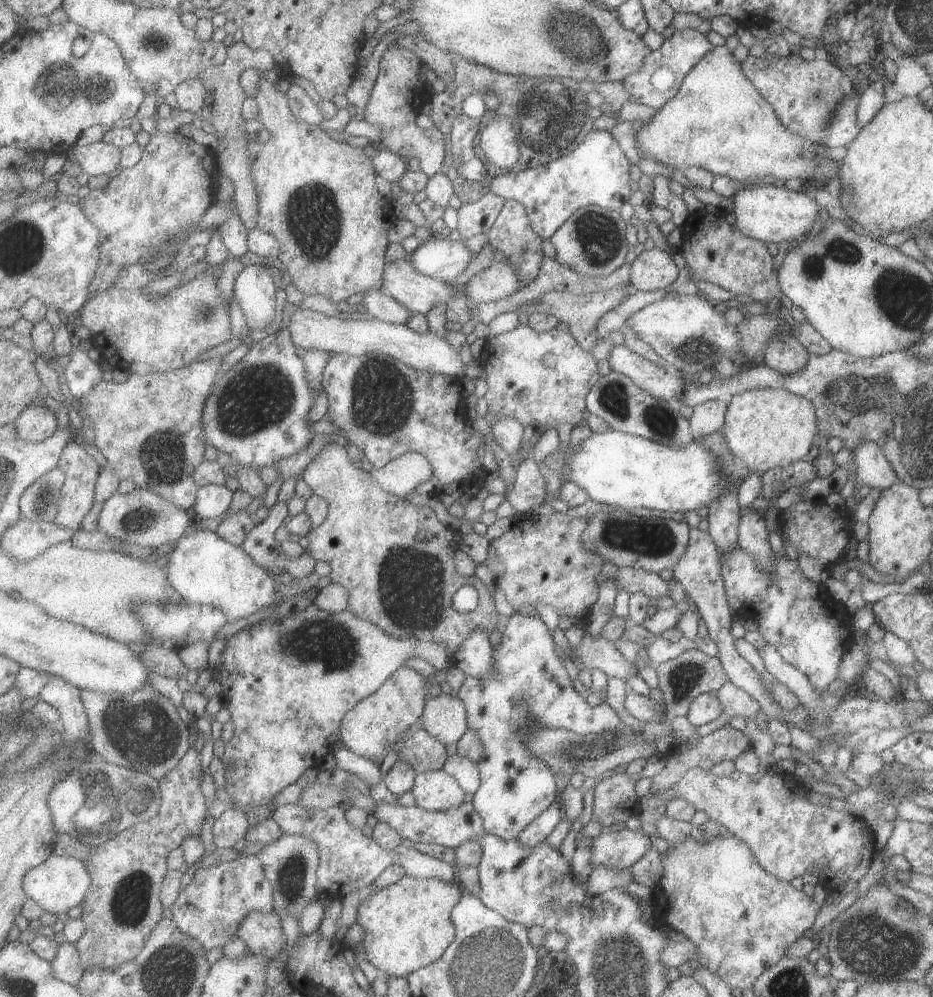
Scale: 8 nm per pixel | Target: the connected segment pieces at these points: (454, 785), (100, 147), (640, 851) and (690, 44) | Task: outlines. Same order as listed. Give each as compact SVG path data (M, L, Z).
M445 769L419 774L413 793L418 806L428 811L448 811L467 803L467 791Z
M104 140L84 147L75 147L67 152L93 177L110 175L121 167L123 150Z
M626 826L611 828L610 830L604 830L601 836L598 836L592 842L592 855L591 862L592 867L596 865L603 865L604 867L615 867L618 869L630 869L645 853L648 853L654 846L655 837L646 836L642 828L636 831L630 830Z
M685 29L674 32L670 40L666 40L658 50L651 51L643 61L643 66L622 80L625 90L637 102L652 107L658 113L681 88L686 74L694 69L706 54L709 54L714 45L706 35L695 29Z

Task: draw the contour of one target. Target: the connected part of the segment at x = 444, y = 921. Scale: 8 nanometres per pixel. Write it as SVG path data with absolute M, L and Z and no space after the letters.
M407 875L401 882L381 889L360 910L359 924L366 930L363 943L368 960L391 978L409 978L415 971L441 961L457 938L457 924L454 923L453 913L464 898L465 889L460 881L446 881L440 878L422 879Z

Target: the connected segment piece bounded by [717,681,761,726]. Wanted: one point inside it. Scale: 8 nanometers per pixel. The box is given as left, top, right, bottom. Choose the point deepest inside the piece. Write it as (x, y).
(734, 702)

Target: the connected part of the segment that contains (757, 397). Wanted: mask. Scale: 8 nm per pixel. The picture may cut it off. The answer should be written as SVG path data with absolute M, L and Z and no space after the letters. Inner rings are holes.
M749 389L734 395L725 413L723 436L735 461L761 476L777 467L804 459L817 433L814 406L785 389Z

